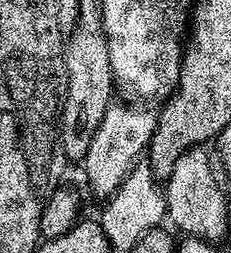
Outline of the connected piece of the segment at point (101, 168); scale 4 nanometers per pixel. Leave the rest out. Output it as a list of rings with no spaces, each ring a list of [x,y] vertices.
[[[112,102],[107,107],[105,118],[101,118],[101,126],[97,126],[97,134],[93,134],[93,142],[89,142],[89,150],[81,161],[87,184],[95,196],[111,197],[136,164],[144,159],[147,147],[151,144],[155,133],[156,109],[142,108],[139,102],[131,103],[135,104]]]

